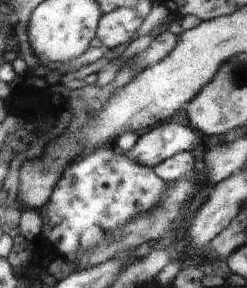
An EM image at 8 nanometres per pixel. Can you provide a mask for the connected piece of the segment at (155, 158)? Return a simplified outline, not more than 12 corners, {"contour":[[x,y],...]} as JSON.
{"contour":[[165,120],[125,153],[152,168],[192,151],[201,136]]}

